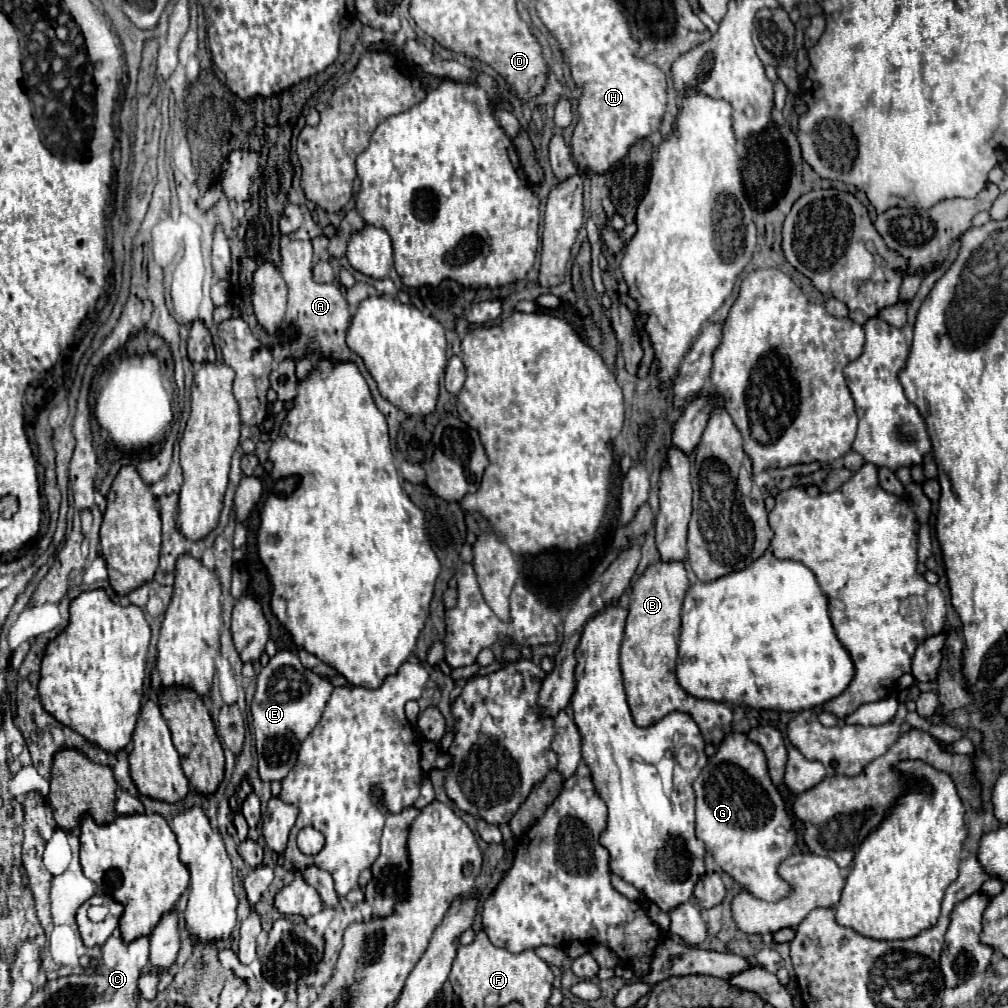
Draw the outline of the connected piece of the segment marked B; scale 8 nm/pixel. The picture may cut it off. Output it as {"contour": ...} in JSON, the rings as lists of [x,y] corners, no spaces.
{"contour":[[[658,562],[656,566],[648,566],[648,570],[636,580],[626,618],[626,632],[620,648],[624,688],[632,718],[638,726],[652,726],[672,710],[686,712],[700,726],[704,742],[718,748],[732,732],[732,710],[724,702],[710,702],[690,696],[680,688],[676,680],[680,612],[688,586],[690,582],[682,562]]]}

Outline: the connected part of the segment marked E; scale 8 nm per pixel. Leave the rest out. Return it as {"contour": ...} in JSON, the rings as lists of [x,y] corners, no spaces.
{"contour":[[[280,650],[274,658],[270,658],[256,680],[258,682],[250,710],[258,752],[258,774],[260,780],[274,782],[282,780],[292,770],[298,752],[296,746],[300,746],[300,742],[318,724],[334,686],[312,670],[304,668],[298,656],[288,650]]]}

